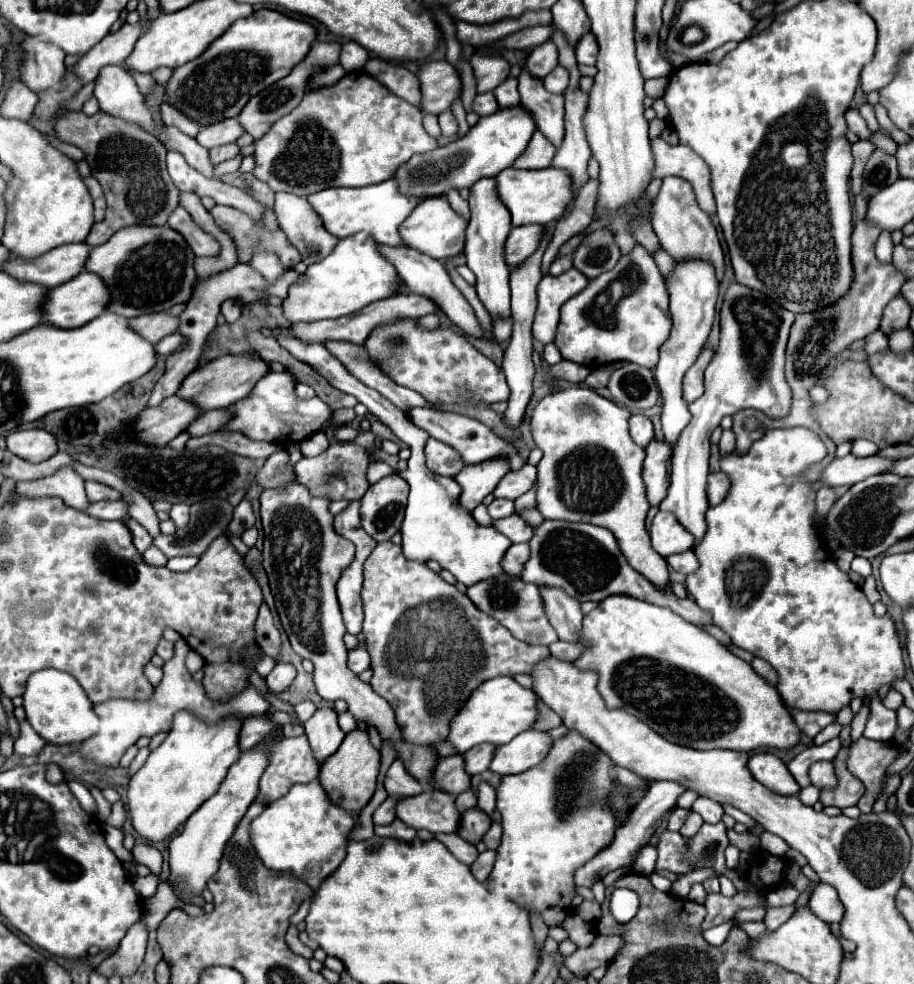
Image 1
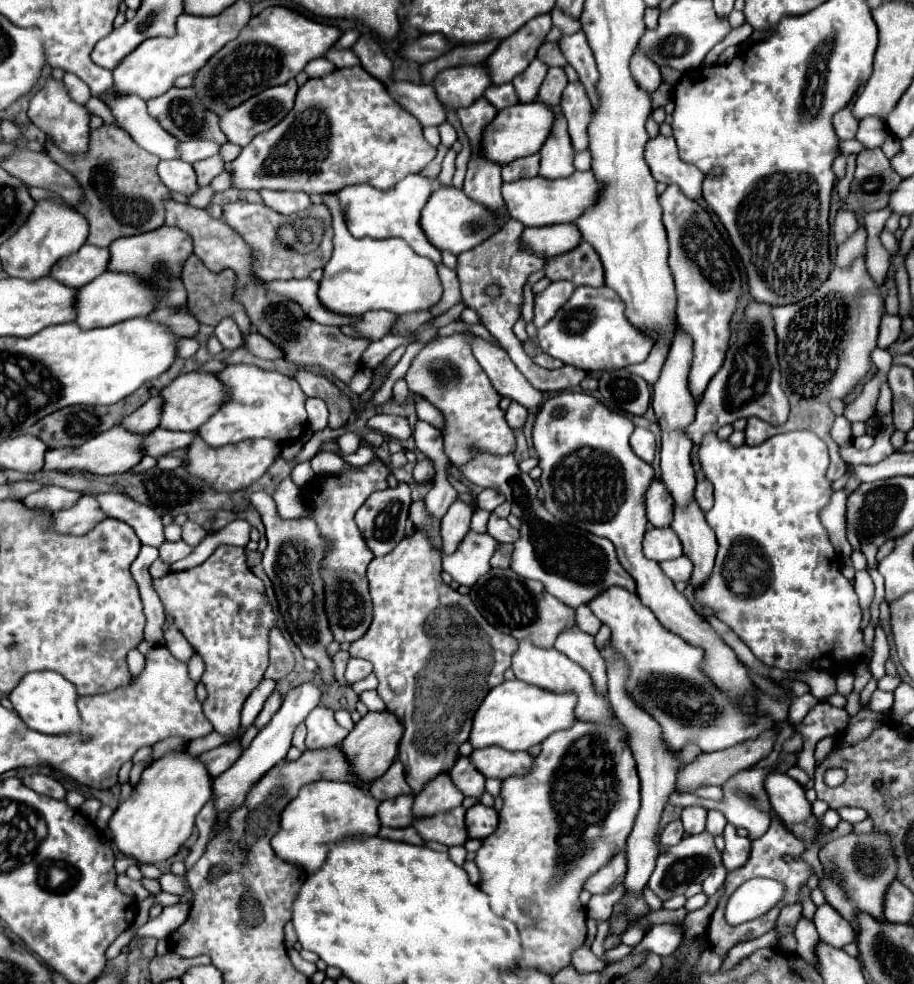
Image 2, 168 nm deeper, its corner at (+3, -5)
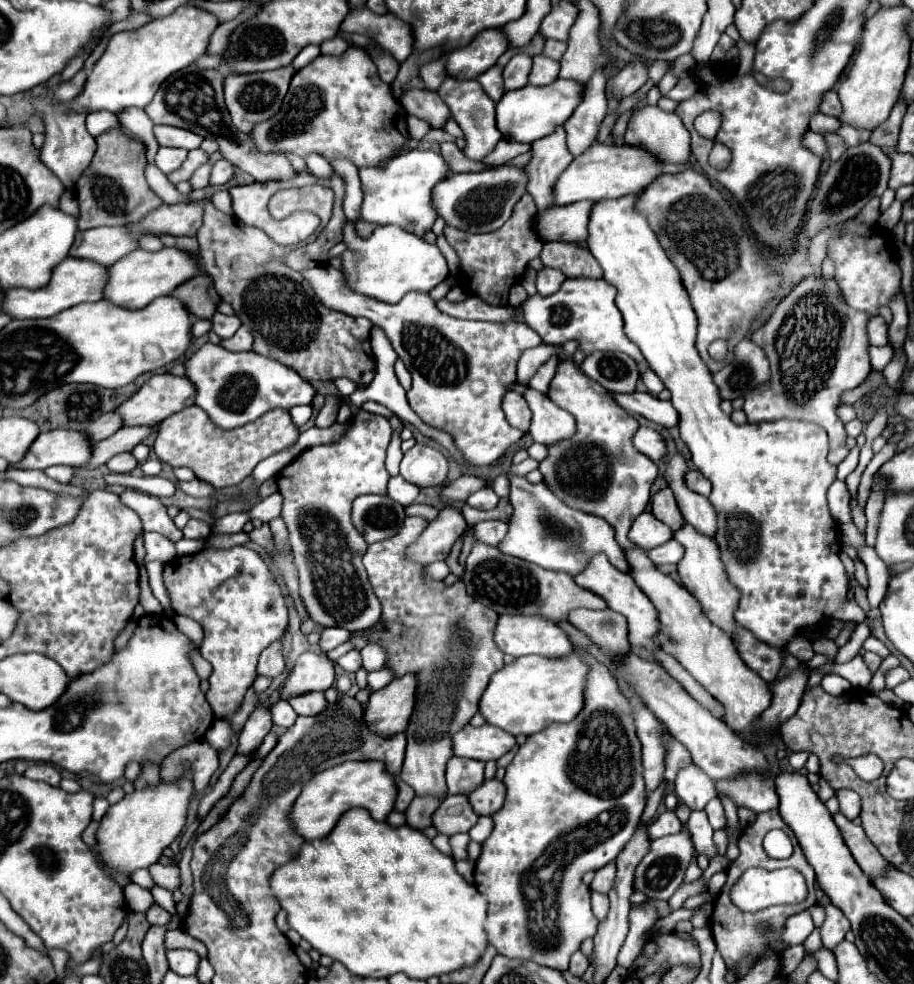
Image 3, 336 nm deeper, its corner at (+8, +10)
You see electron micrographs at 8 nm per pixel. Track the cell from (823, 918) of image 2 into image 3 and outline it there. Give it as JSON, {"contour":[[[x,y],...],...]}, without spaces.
{"contour":[[[833,903],[825,905],[825,921],[821,925],[821,941],[827,949],[835,949],[837,943],[845,939],[845,933],[849,931],[849,921],[843,915],[841,909],[837,909]]]}

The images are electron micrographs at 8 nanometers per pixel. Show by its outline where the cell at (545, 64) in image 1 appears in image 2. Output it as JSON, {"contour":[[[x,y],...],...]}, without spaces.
{"contour":[[[536,58],[520,76],[516,76],[512,80],[520,102],[532,102],[536,98],[536,94],[542,86],[542,80],[546,76],[546,70],[548,70],[548,66]]]}

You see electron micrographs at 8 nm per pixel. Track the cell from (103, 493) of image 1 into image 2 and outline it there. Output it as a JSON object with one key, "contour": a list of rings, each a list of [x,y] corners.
{"contour":[[[116,492],[98,494],[96,500],[100,502],[100,508],[104,510],[106,516],[122,520],[128,526],[132,526],[142,544],[160,548],[160,544],[166,540],[160,514],[154,512],[152,508],[148,508],[146,504],[140,504],[132,498],[128,498],[124,494],[116,494]]]}

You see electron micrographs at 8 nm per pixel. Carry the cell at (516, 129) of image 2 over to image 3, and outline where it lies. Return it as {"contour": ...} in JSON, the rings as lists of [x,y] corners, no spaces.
{"contour":[[[557,79],[547,87],[525,85],[517,91],[507,91],[497,101],[497,129],[509,141],[533,143],[553,133],[557,125],[563,125],[571,117],[571,113],[581,101],[581,93],[583,93],[583,85],[577,85],[575,81],[563,81],[563,79]]]}

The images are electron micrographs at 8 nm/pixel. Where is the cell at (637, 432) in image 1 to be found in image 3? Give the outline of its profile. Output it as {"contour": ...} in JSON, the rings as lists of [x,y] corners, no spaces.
{"contour":[[[641,425],[641,427],[635,431],[633,445],[635,445],[637,451],[645,453],[645,455],[647,455],[649,459],[653,459],[653,461],[659,461],[659,459],[667,453],[667,447],[665,447],[663,437],[661,437],[655,429],[651,429],[651,427],[647,427],[647,425]]]}

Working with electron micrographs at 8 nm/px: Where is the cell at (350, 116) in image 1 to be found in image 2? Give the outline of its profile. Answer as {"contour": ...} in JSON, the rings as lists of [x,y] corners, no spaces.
{"contour":[[[362,66],[356,68],[336,68],[334,72],[322,76],[322,78],[312,78],[308,80],[304,86],[300,86],[298,94],[296,94],[296,104],[292,108],[292,112],[288,112],[288,116],[276,124],[274,128],[270,128],[264,134],[258,134],[248,146],[242,148],[240,156],[236,160],[232,160],[232,186],[238,190],[262,190],[262,188],[272,188],[272,190],[304,190],[306,194],[326,194],[326,192],[338,192],[340,188],[348,186],[348,184],[372,184],[374,188],[390,188],[392,184],[396,184],[398,180],[402,180],[402,176],[406,176],[408,172],[420,172],[432,158],[436,156],[436,148],[432,148],[424,136],[422,136],[422,126],[416,118],[412,118],[408,112],[404,112],[404,108],[398,108],[398,104],[392,100],[392,96],[388,94],[386,86],[376,80],[374,76],[370,76]]]}

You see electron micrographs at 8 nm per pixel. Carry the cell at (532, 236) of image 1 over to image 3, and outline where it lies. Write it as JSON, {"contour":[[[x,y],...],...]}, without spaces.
{"contour":[[[591,201],[549,207],[535,215],[535,231],[543,241],[585,241]]]}

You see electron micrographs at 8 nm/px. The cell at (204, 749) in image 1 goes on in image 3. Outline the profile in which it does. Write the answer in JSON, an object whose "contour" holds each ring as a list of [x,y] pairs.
{"contour":[[[183,773],[179,781],[159,781],[143,789],[135,789],[119,803],[111,805],[101,819],[97,831],[97,851],[105,865],[119,869],[121,873],[133,873],[139,867],[157,863],[163,849],[169,847],[187,823],[187,811],[191,803],[191,777]]]}

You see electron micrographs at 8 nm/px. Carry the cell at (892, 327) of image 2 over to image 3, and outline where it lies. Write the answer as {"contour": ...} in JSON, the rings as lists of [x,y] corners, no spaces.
{"contour":[[[881,315],[871,317],[869,325],[867,325],[869,343],[871,345],[887,345],[887,329],[889,329],[889,325],[885,323],[885,319]]]}

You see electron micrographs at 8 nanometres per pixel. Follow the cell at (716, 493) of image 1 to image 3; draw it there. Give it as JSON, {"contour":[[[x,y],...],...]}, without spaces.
{"contour":[[[687,471],[685,483],[687,483],[687,487],[691,491],[695,491],[695,493],[699,493],[703,497],[709,497],[709,493],[711,493],[711,483],[699,471]]]}

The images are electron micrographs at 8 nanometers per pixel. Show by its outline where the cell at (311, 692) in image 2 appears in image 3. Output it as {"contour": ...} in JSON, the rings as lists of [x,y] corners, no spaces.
{"contour":[[[303,653],[295,667],[291,669],[281,693],[279,701],[289,701],[289,697],[299,697],[309,691],[325,691],[333,685],[335,673],[333,663],[327,657],[315,653]]]}

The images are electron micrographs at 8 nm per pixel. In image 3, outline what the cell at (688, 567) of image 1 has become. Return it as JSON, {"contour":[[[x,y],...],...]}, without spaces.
{"contour":[[[675,539],[655,547],[649,551],[649,557],[655,565],[665,565],[665,563],[679,563],[679,559],[683,557],[683,545],[677,543]]]}

